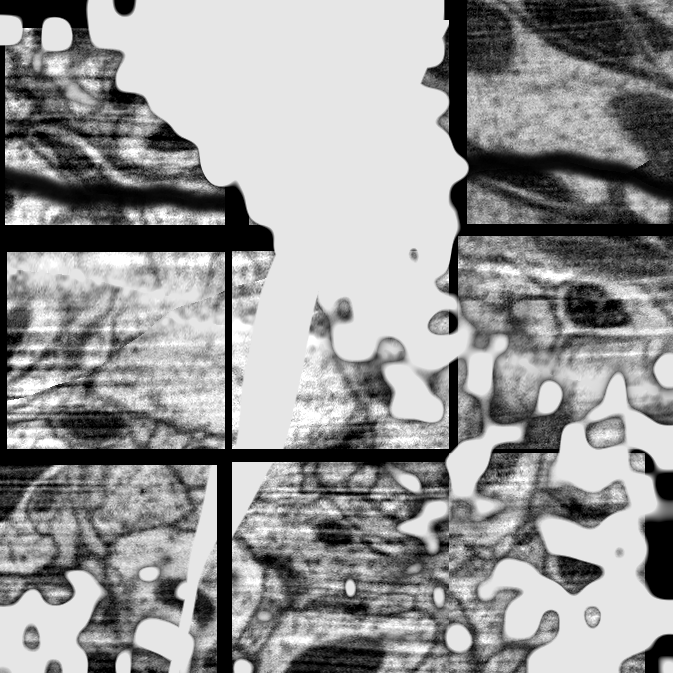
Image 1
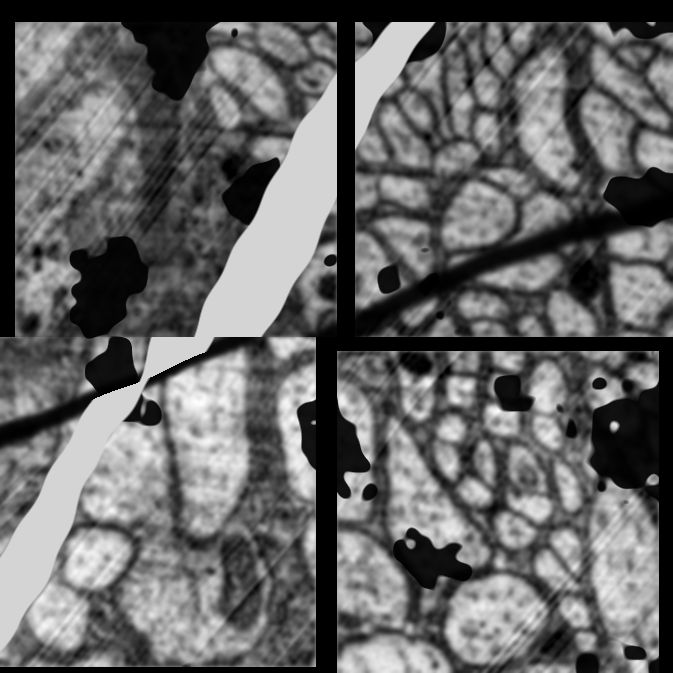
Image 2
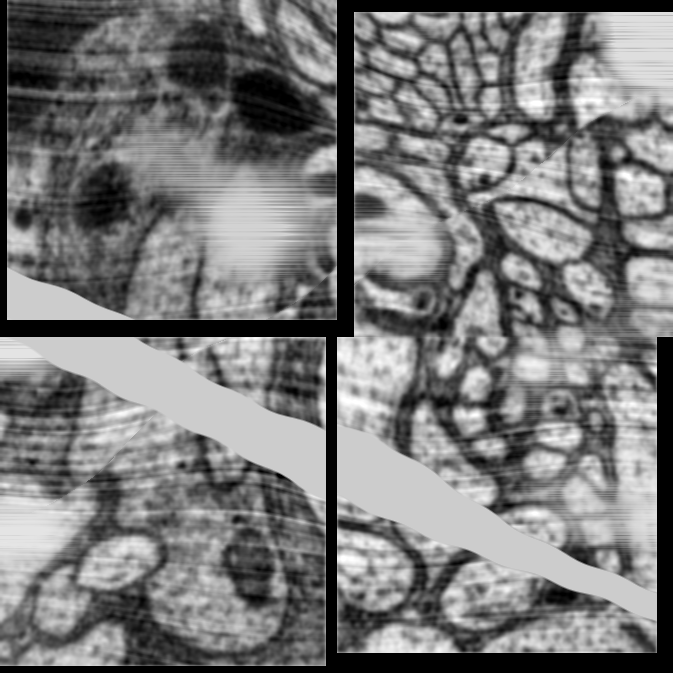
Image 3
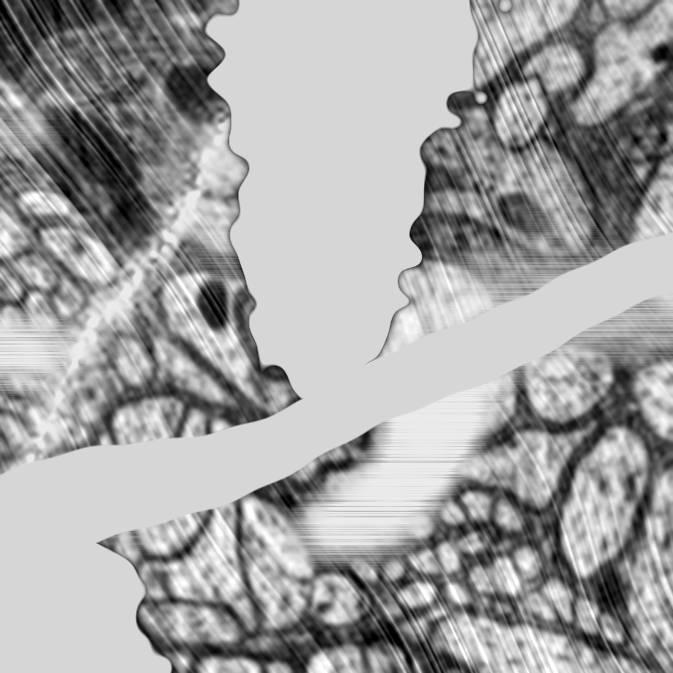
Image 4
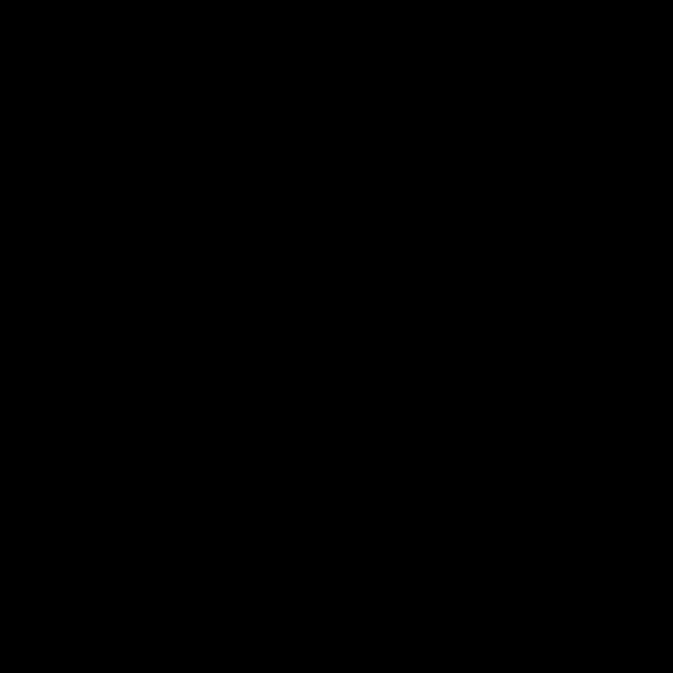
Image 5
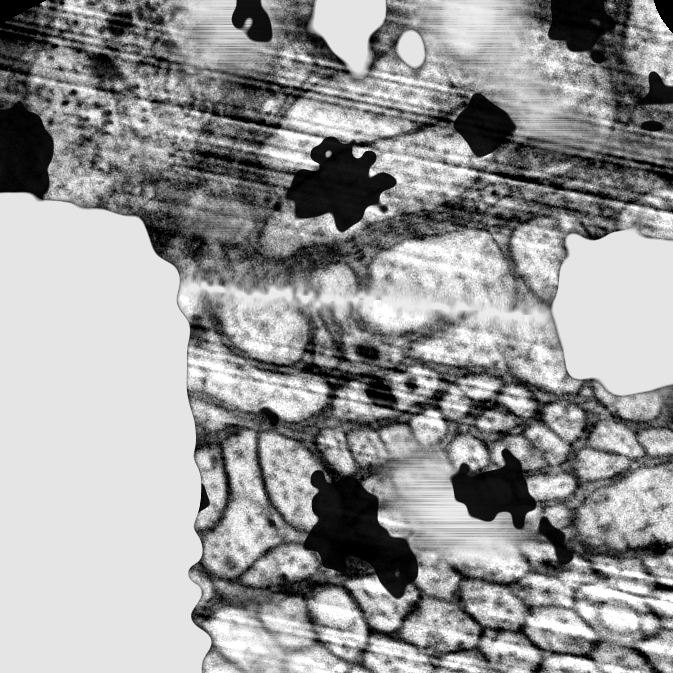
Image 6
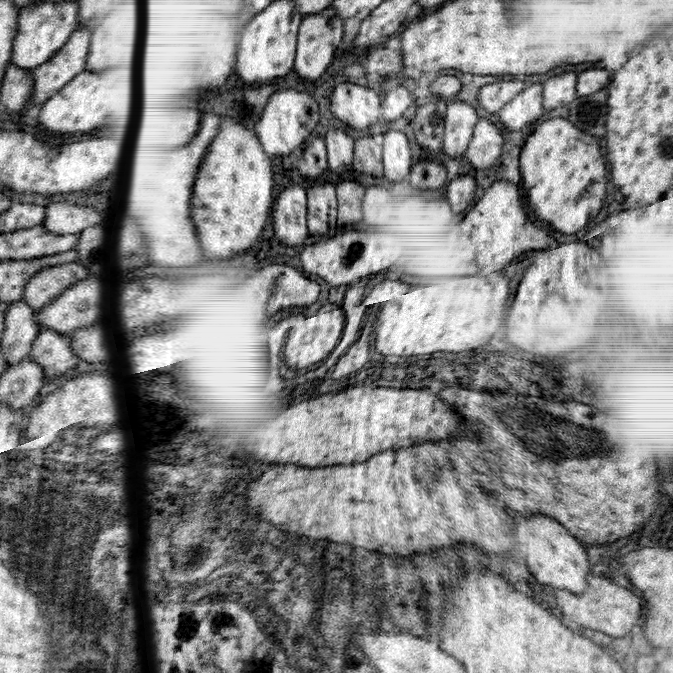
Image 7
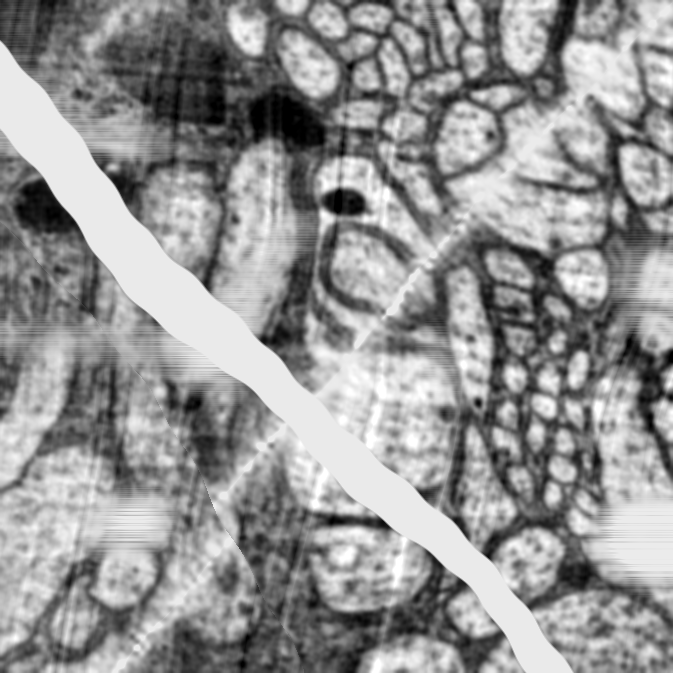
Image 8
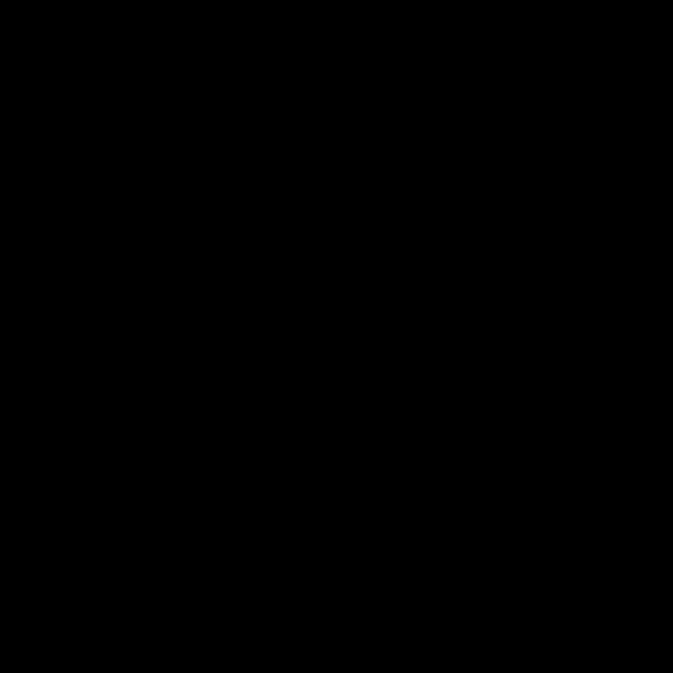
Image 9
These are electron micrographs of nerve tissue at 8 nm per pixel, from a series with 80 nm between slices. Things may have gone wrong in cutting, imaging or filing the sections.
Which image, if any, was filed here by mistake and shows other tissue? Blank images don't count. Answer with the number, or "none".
1

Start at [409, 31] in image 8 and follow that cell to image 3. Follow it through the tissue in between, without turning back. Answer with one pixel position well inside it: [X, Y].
[430, 88]

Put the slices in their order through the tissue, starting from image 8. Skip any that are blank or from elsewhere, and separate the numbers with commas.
8, 4, 3, 7, 2, 6

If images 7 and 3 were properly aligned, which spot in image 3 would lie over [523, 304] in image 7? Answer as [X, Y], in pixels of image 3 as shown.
[352, 536]

